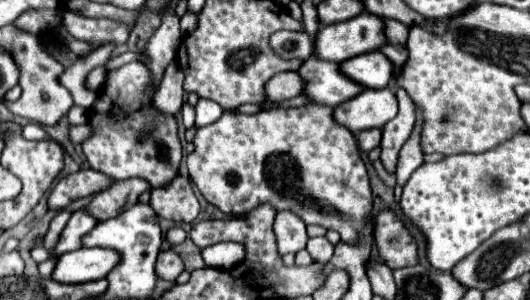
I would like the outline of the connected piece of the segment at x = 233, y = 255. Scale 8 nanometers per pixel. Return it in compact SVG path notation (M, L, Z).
M218 242L202 250L202 260L206 266L230 270L244 260L244 246L238 242Z

